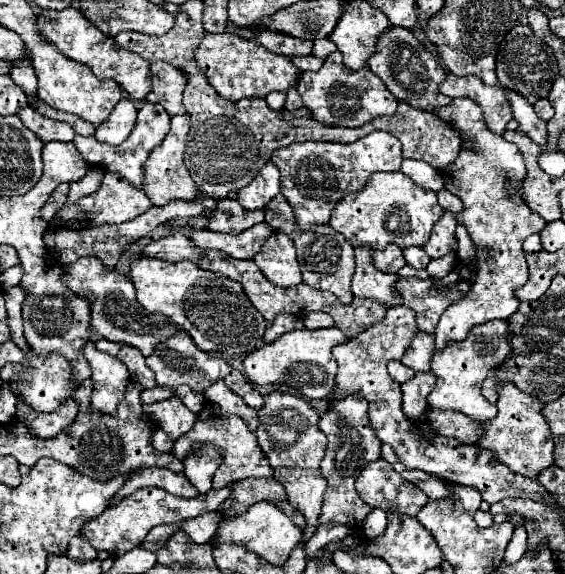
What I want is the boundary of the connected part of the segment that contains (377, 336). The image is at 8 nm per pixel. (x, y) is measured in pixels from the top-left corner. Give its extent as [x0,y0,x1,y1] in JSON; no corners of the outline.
[327,305,549,505]

